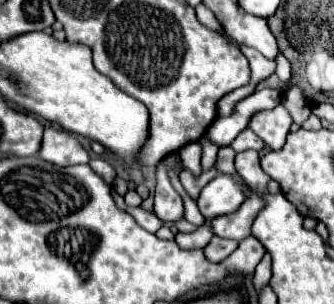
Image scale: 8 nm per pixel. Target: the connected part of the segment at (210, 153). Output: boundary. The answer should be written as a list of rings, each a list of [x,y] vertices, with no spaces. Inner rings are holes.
[[[202,137],[200,143],[202,143],[202,147],[204,147],[204,151],[202,151],[202,171],[208,171],[208,169],[212,169],[214,163],[216,163],[218,145],[212,145],[212,143],[208,141],[208,137]]]

